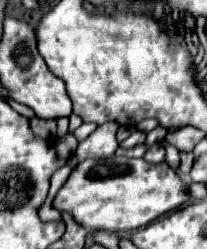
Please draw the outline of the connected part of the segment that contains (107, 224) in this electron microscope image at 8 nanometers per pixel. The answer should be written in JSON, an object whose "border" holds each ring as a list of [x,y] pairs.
{"border":[[[111,156],[107,160],[79,162],[57,192],[53,208],[71,214],[79,226],[91,232],[127,232],[151,224],[155,218],[185,204],[187,200],[187,186],[167,164],[149,164],[143,158]]]}

